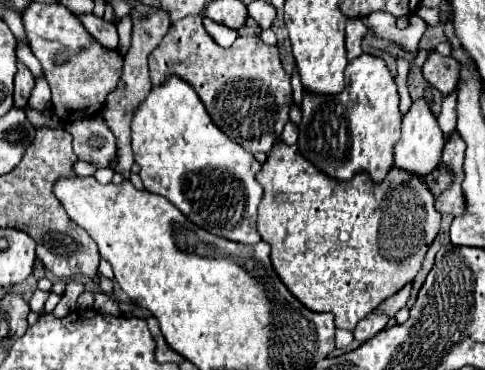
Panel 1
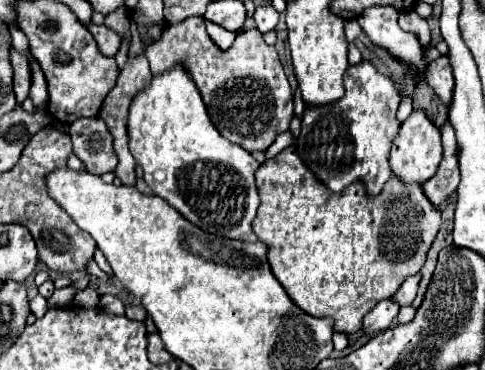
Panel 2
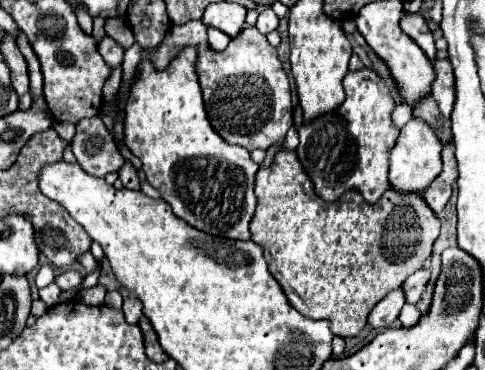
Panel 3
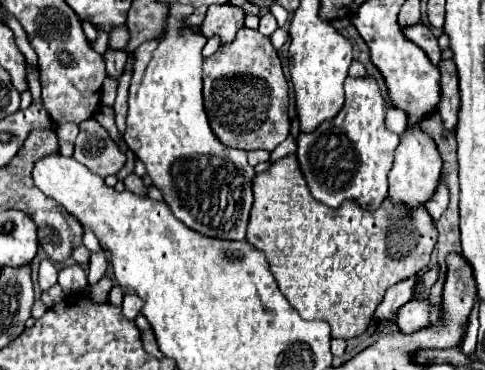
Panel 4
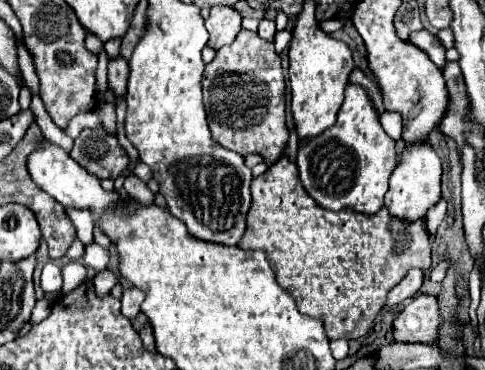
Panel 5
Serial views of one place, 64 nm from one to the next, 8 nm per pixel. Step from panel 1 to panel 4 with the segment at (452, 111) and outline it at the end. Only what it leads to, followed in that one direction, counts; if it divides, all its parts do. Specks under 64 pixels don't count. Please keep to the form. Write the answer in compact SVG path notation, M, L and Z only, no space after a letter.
M440 180L438 182L438 190L432 194L432 198L428 200L428 204L426 204L426 208L428 208L428 212L434 216L434 222L442 216L442 212L448 208L448 188L446 188L446 184Z

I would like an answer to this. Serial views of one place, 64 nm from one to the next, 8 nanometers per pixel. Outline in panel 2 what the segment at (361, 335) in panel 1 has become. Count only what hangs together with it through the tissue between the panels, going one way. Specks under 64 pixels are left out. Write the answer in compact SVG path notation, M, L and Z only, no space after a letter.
M382 300L380 304L376 304L376 308L372 312L368 312L362 320L362 334L366 336L374 336L386 328L390 328L392 320L398 314L398 306L392 300Z

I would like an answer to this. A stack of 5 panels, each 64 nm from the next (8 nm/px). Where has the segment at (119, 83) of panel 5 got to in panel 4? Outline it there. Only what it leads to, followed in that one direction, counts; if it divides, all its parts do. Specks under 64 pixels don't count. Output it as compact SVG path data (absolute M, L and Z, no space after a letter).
M106 48L106 54L104 54L104 62L106 62L106 70L110 76L118 78L124 70L124 64L126 64L126 58L128 54L122 52L122 50L114 50L114 48Z

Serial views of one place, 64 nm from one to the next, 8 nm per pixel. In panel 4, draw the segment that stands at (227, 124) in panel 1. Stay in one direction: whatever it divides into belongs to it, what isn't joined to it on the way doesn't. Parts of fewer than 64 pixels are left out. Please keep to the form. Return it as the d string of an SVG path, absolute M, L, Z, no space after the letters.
M242 28L236 34L234 42L224 44L216 54L204 58L204 108L214 134L226 146L240 148L246 152L258 148L272 152L280 142L286 140L290 132L288 82L284 78L280 58L270 44L270 38L260 34L258 30Z

